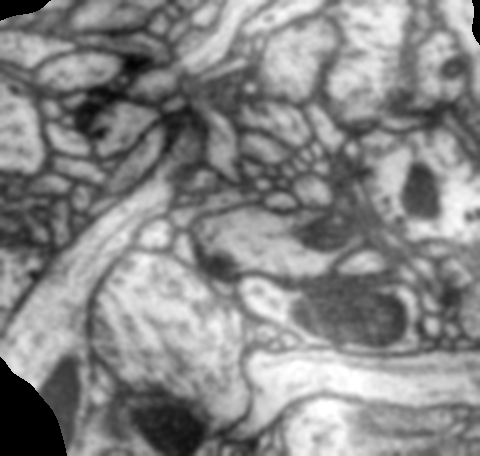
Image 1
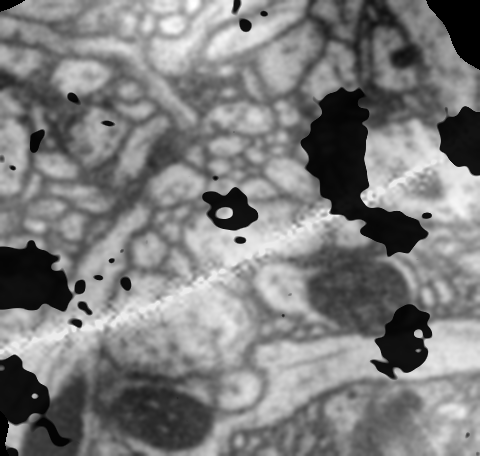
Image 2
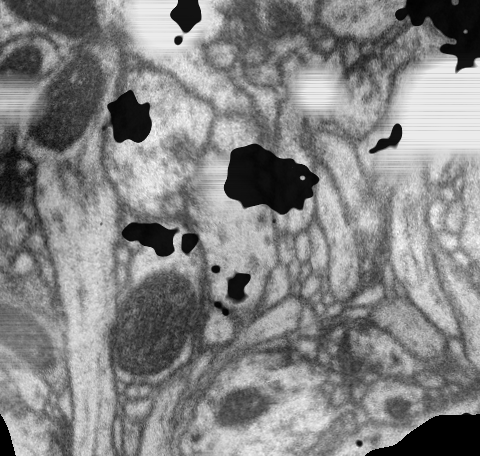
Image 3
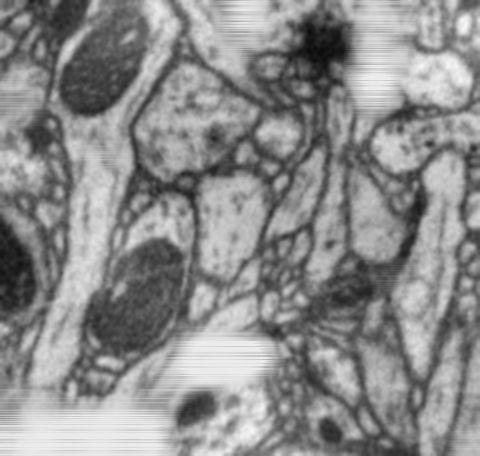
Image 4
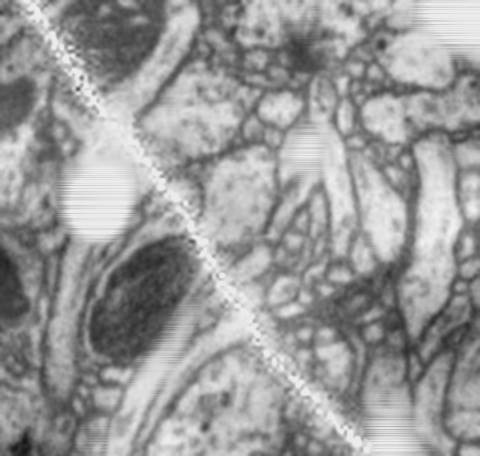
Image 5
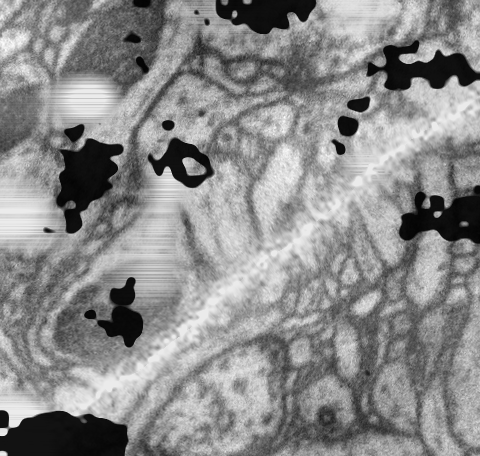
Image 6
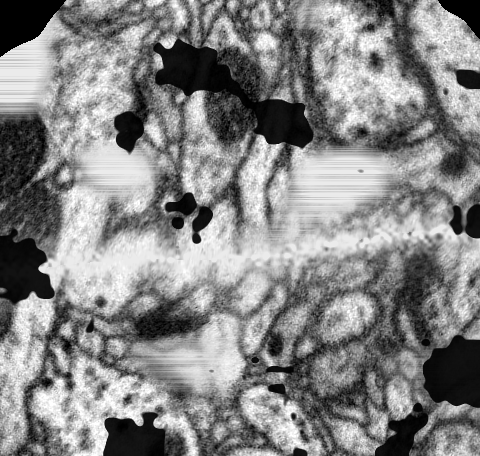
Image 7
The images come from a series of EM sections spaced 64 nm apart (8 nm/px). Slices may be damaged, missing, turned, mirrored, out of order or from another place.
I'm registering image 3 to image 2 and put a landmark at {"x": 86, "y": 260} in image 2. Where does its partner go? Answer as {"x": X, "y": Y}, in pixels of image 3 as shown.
{"x": 229, "y": 78}

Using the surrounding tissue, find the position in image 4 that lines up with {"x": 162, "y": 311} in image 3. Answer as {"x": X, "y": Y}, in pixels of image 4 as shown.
{"x": 149, "y": 284}

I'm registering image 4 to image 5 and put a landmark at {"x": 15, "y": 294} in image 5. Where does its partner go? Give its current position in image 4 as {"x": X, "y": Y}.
{"x": 25, "y": 276}

